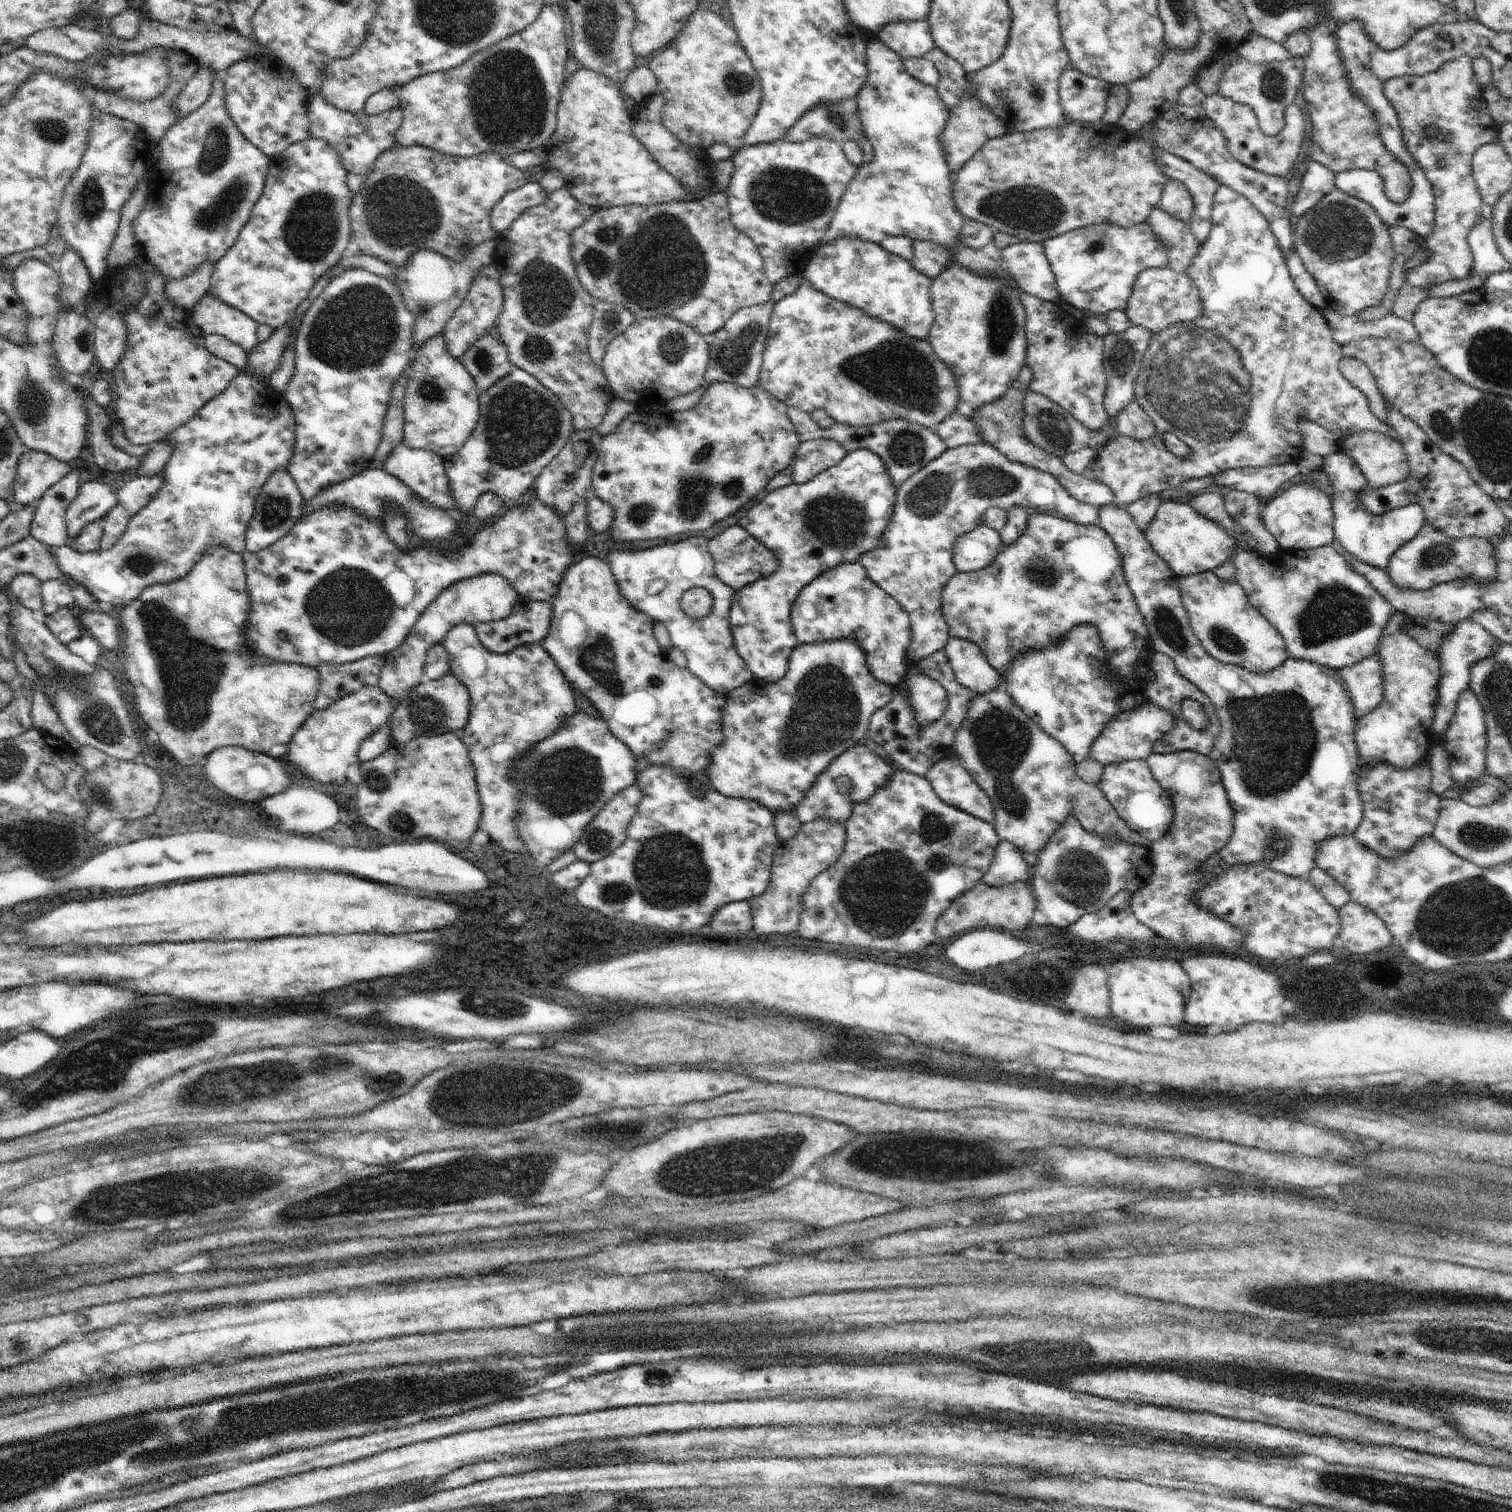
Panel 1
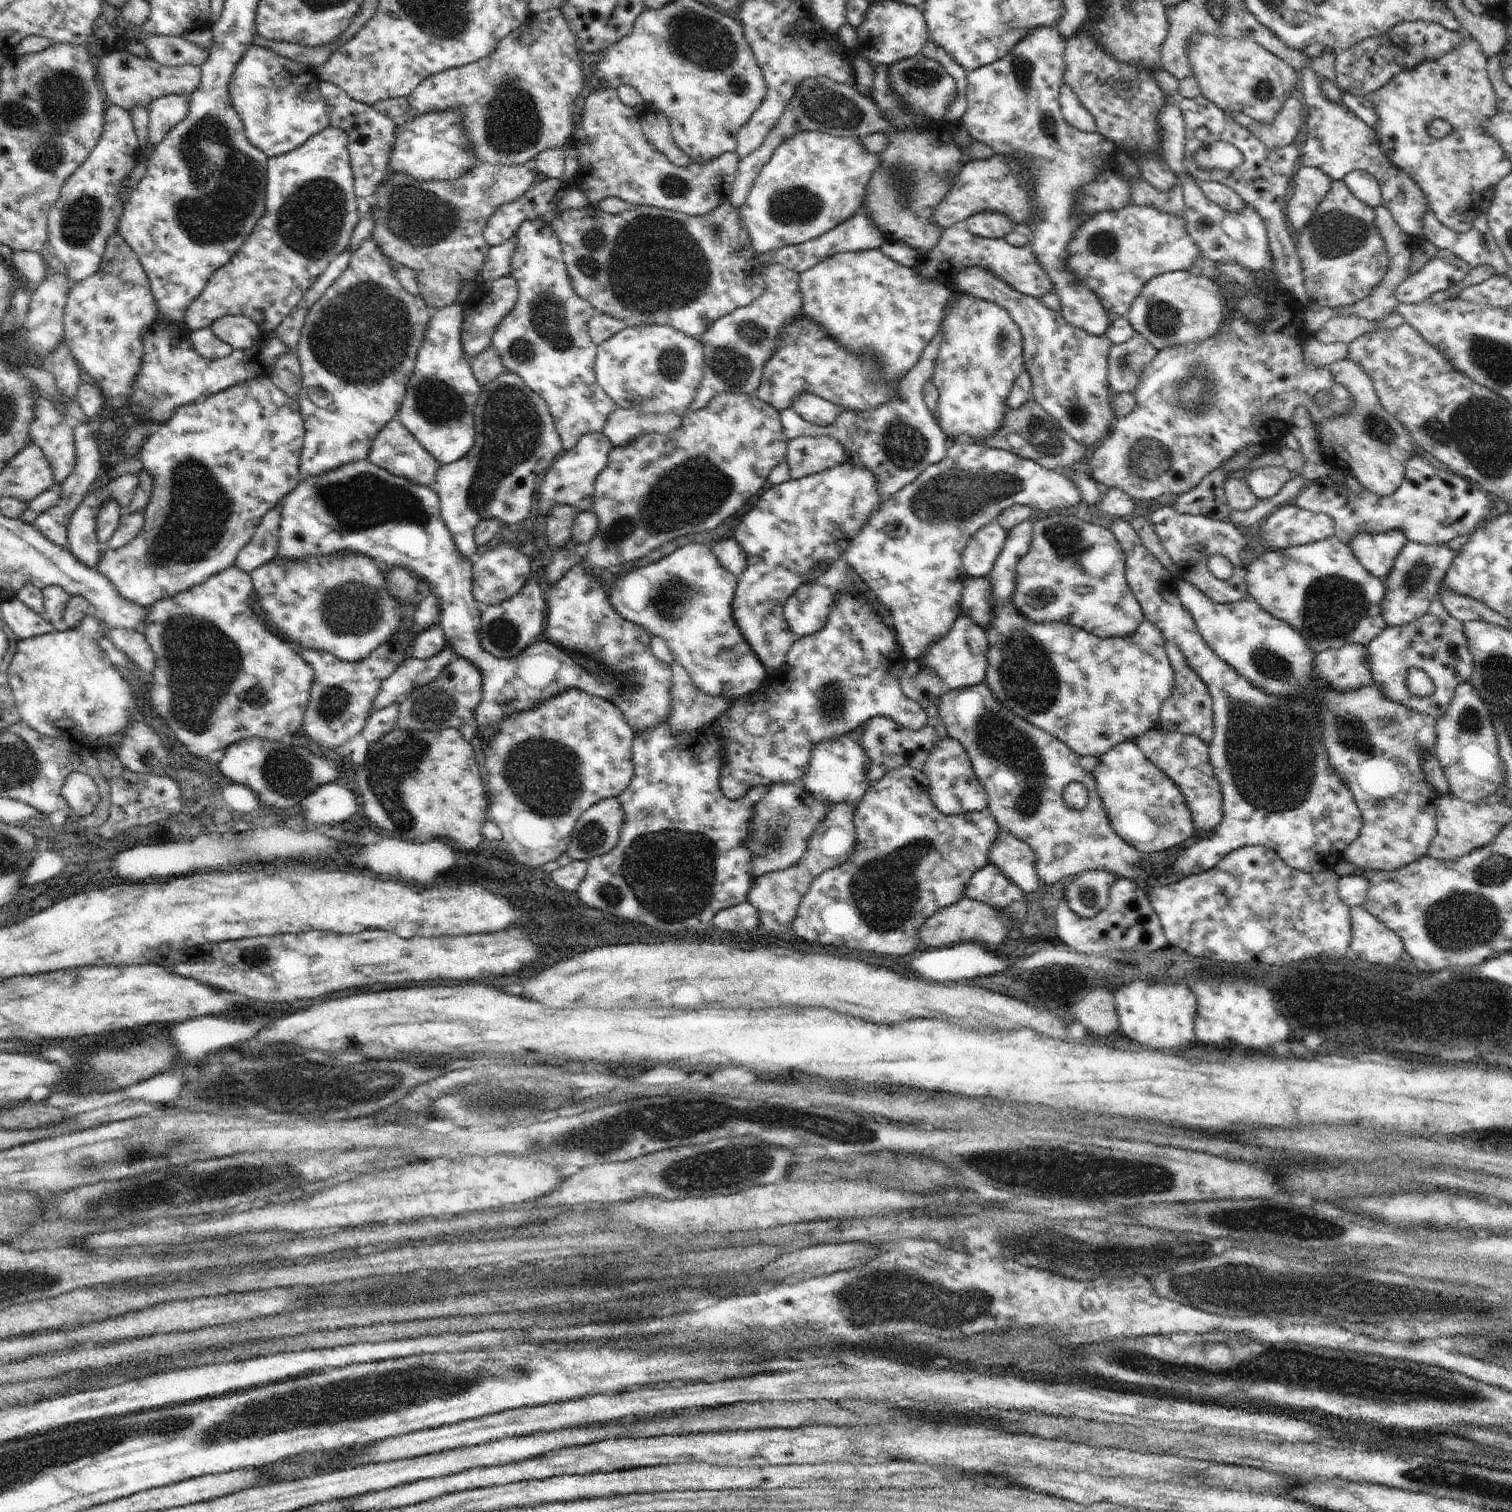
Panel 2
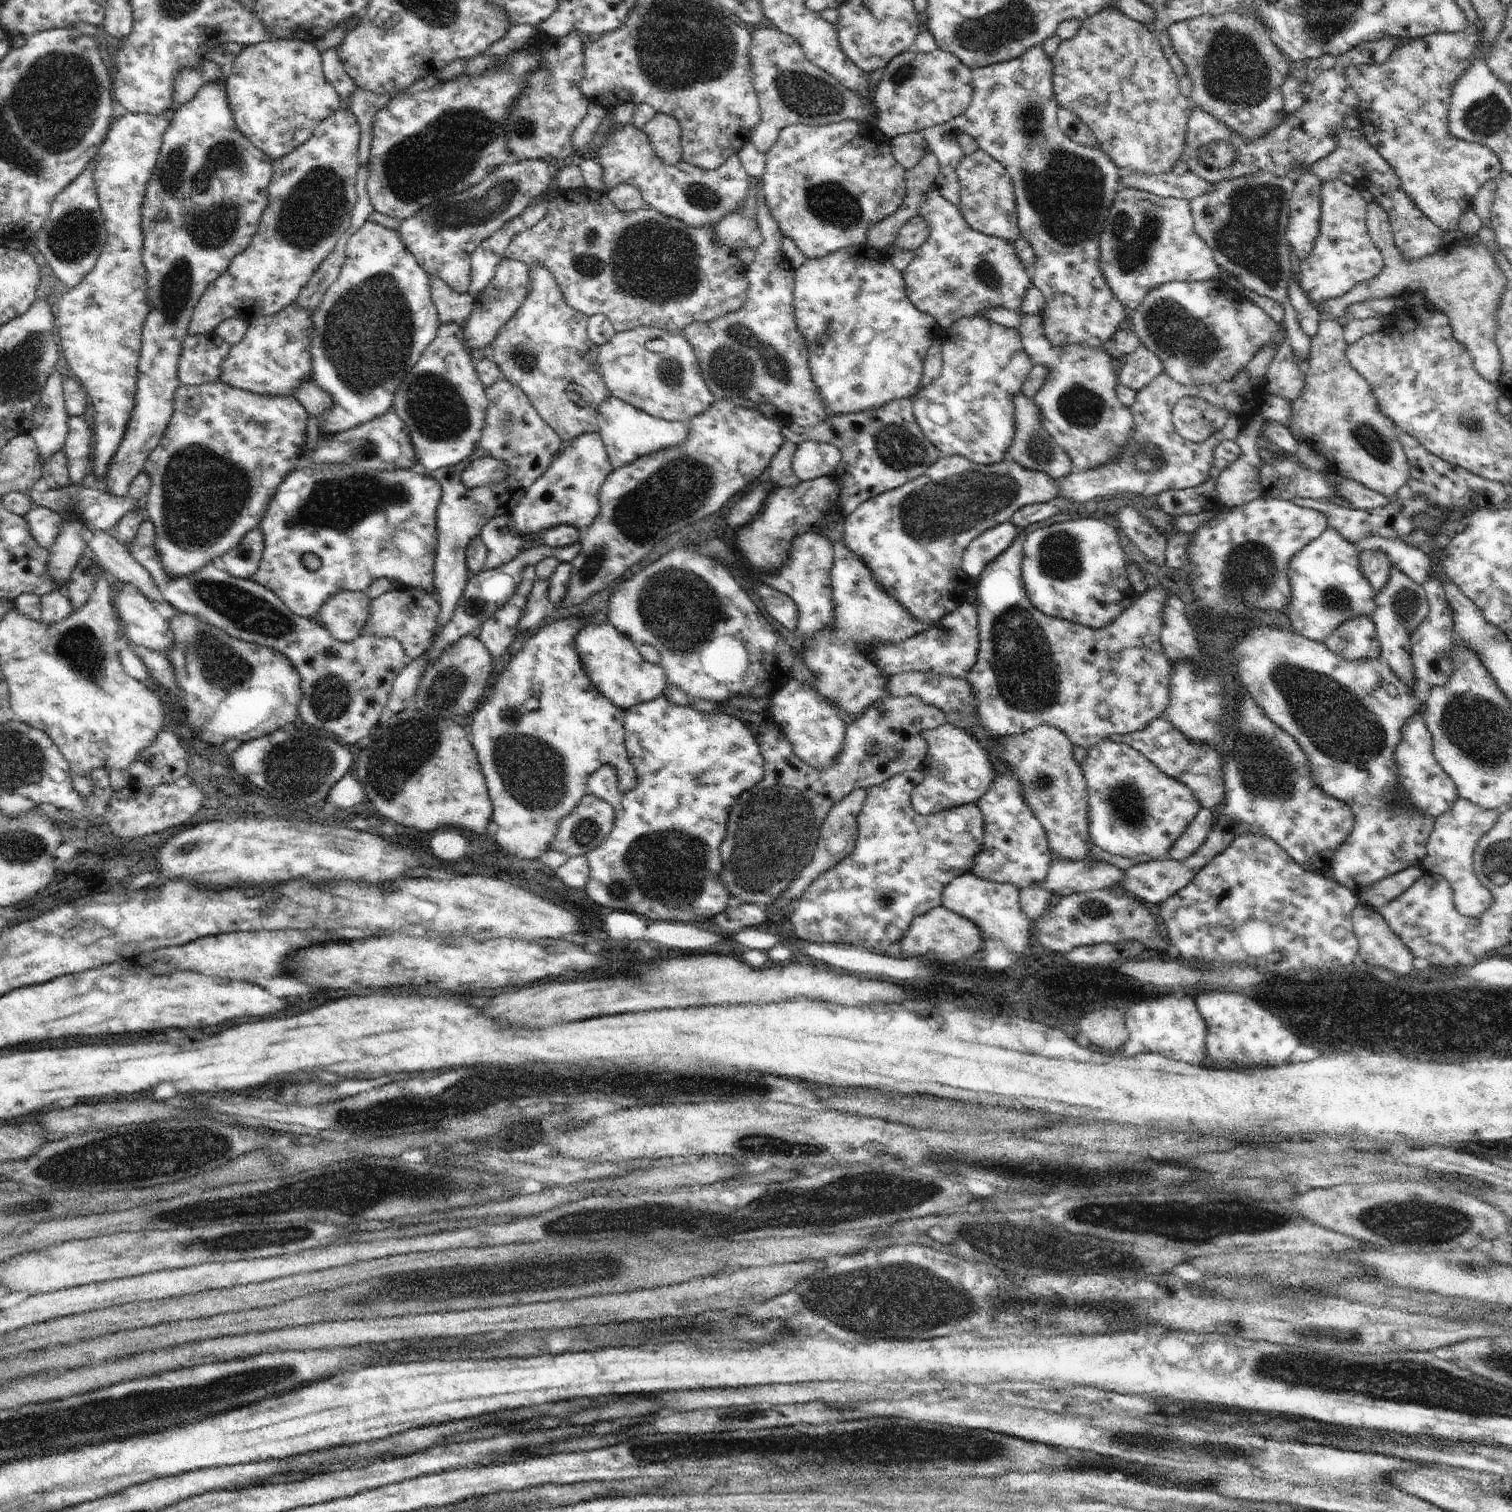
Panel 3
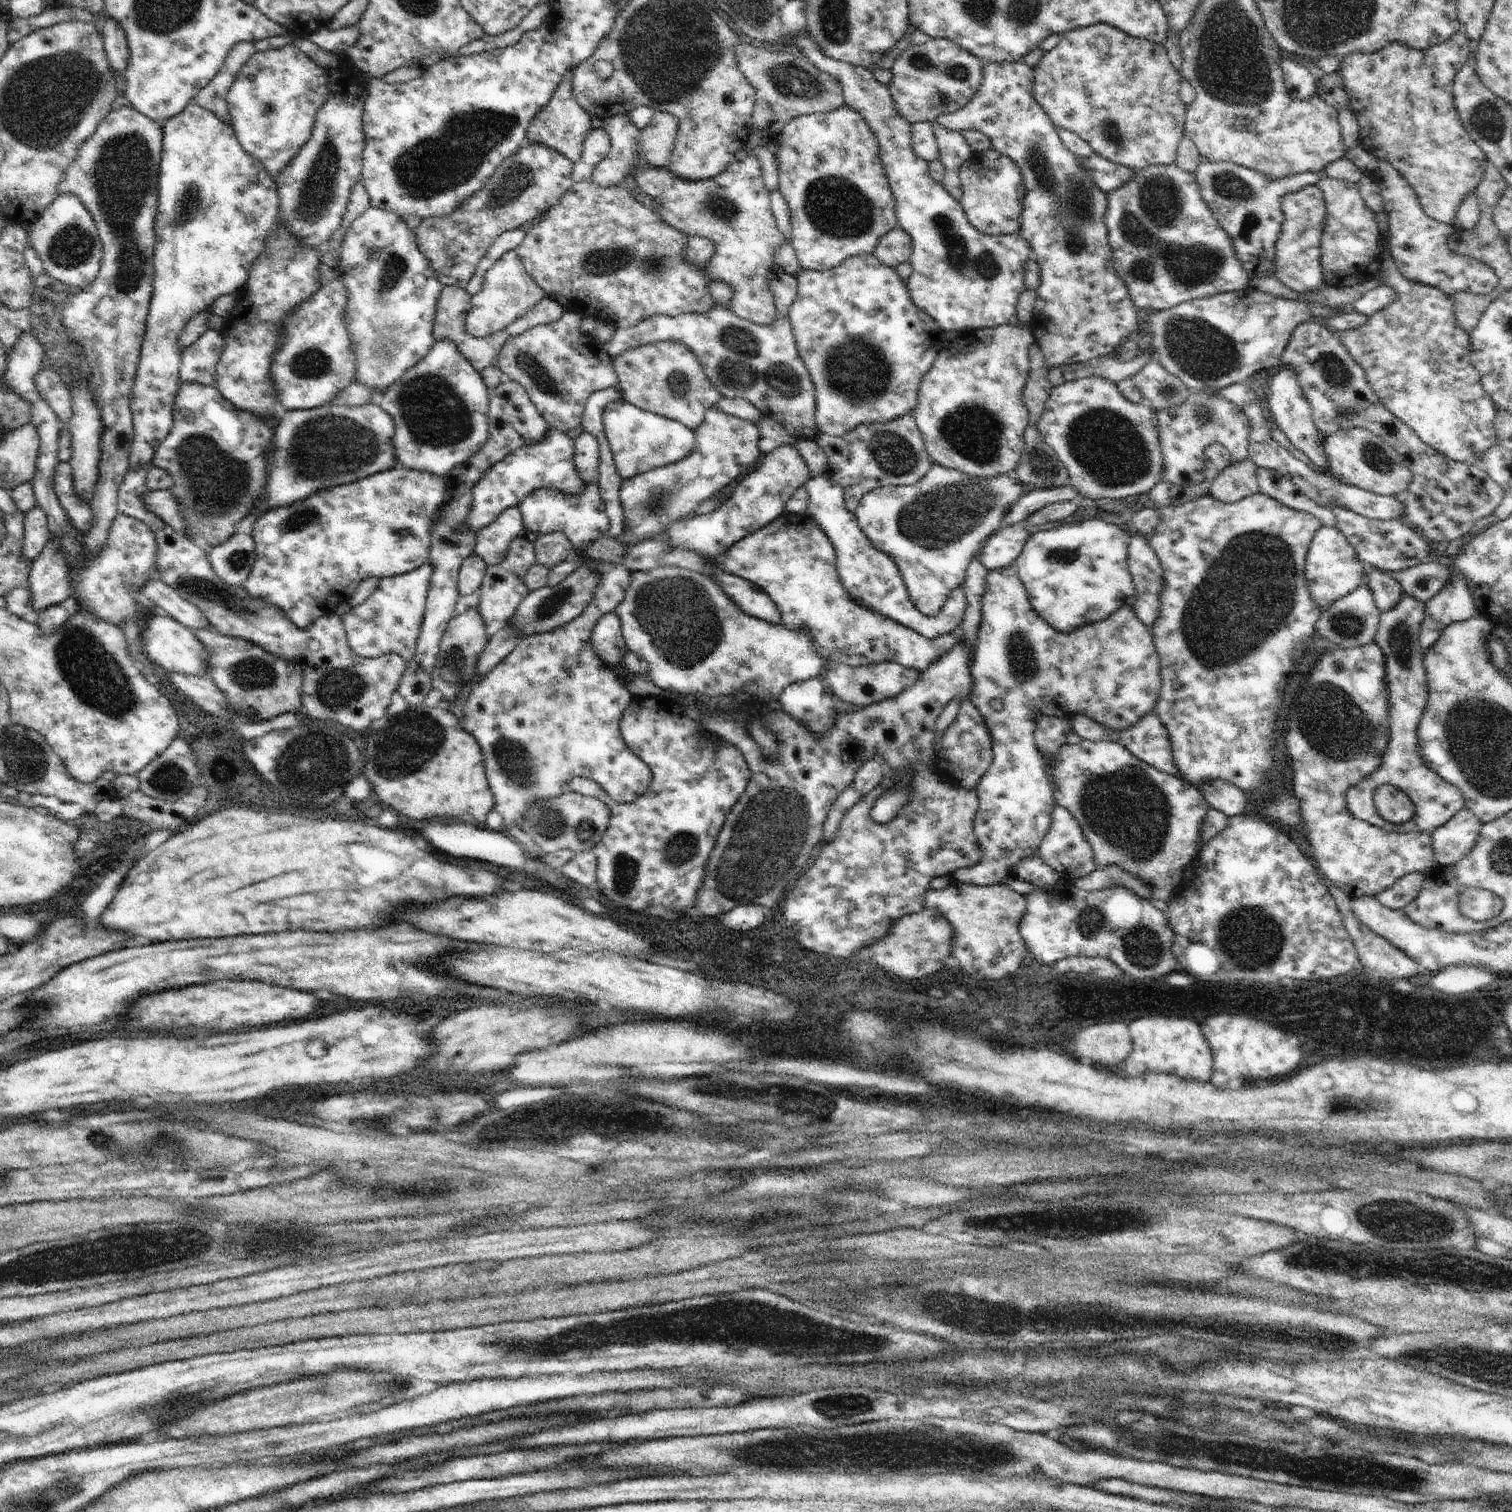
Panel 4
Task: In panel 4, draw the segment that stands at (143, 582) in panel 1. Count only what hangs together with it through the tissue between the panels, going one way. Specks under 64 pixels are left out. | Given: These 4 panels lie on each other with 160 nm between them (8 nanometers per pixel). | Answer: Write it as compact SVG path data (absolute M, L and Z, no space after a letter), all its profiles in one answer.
M190 381L181 383L176 393L172 419L170 432L156 449L151 464L172 477L172 486L167 489L179 503L185 535L190 541L204 538L214 548L236 534L238 522L265 497L267 457L280 419L259 417L232 405L215 384Z

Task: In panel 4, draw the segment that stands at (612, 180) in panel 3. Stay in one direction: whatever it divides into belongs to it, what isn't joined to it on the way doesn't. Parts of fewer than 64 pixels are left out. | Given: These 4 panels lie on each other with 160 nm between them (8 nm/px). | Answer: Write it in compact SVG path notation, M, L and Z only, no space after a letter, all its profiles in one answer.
M754 155L734 159L720 174L702 180L679 177L668 167L637 162L628 180L636 181L645 194L653 197L651 208L664 222L688 237L706 237L717 244L715 253L704 267L714 280L735 288L732 312L763 325L769 325L776 318L768 276L777 269L772 255L788 241L776 227L770 209L770 193L761 175L760 161Z

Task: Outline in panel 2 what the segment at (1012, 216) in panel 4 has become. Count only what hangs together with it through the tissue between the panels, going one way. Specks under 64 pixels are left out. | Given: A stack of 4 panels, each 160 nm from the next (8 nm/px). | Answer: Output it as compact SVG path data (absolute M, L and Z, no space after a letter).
M978 212L978 214L972 214L970 218L966 218L963 223L967 230L970 230L972 234L976 236L982 236L988 239L1003 239L1014 232L1016 224L1006 218L1004 214Z

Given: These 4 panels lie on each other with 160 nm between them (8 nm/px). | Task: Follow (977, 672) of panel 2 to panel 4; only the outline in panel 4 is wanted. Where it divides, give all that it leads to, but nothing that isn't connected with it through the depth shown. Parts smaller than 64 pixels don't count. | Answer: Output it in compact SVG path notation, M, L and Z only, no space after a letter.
M787 510L782 513L778 518L775 518L770 524L763 526L760 530L754 532L754 534L749 534L732 544L728 547L728 550L722 551L722 554L719 554L717 557L703 557L701 554L698 554L698 551L687 549L686 547L677 547L676 545L666 545L666 542L662 542L660 539L652 539L644 541L639 545L629 547L625 543L620 543L612 537L607 535L599 536L596 540L593 540L585 549L581 550L581 556L584 561L599 561L600 563L612 563L615 565L625 566L628 570L634 571L649 571L662 565L666 566L679 566L687 569L692 569L701 573L706 573L707 571L712 571L716 568L718 571L724 571L725 573L742 577L747 581L753 582L756 586L759 586L772 600L777 604L777 607L781 610L782 620L780 624L784 625L786 628L789 628L791 631L800 631L805 629L811 639L813 640L814 650L819 654L821 659L829 661L834 661L835 663L844 663L853 667L868 667L872 665L877 665L880 663L889 663L895 662L901 664L905 667L910 667L913 669L918 669L922 673L929 667L932 666L935 662L938 662L939 659L948 654L956 645L961 642L961 633L959 629L956 629L952 632L943 634L942 636L929 639L924 638L921 634L918 634L915 630L905 627L902 623L896 622L895 620L883 617L879 612L870 610L869 608L864 608L858 606L858 603L855 603L850 595L847 593L845 587L842 586L840 582L840 577L837 571L837 558L835 555L834 545L830 542L830 539L827 537L827 534L818 526L818 523L810 516L806 514L795 515L794 513L789 513Z

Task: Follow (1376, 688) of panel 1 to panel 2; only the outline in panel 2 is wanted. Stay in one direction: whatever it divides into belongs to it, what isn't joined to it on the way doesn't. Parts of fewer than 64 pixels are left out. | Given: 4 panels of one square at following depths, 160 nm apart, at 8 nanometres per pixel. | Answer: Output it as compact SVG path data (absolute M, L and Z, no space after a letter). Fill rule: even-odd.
M1432 600L1428 612L1420 616L1418 620L1412 620L1404 626L1390 626L1386 628L1368 646L1368 668L1372 674L1373 684L1386 694L1388 700L1406 704L1418 712L1432 714L1438 719L1446 706L1450 706L1450 700L1454 697L1456 688L1464 682L1469 682L1473 672L1473 660L1468 652L1464 628L1458 618L1444 607L1441 600ZM1410 670L1424 670L1434 682L1435 690L1431 696L1412 696L1406 686L1406 678Z

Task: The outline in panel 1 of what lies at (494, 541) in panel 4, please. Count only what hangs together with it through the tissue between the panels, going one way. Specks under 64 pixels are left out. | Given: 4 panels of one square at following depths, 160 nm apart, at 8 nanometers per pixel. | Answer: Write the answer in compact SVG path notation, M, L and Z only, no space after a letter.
M497 574L480 575L465 579L445 588L423 610L420 618L414 623L412 630L406 635L404 642L385 654L385 664L382 667L378 686L386 696L391 698L395 707L415 686L421 683L424 676L424 665L427 654L433 646L442 645L444 637L451 628L462 623L468 623L476 627L482 623L505 619L512 610L519 594L513 586L503 577Z

